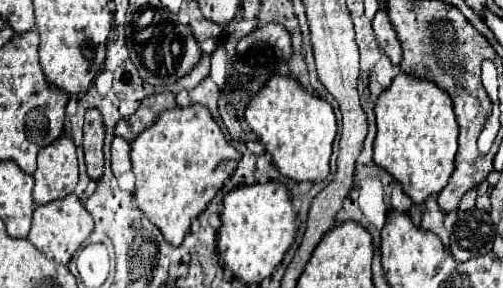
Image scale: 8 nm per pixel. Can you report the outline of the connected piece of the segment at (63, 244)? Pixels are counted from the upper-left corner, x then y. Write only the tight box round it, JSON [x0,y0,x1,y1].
[29,195,93,265]

